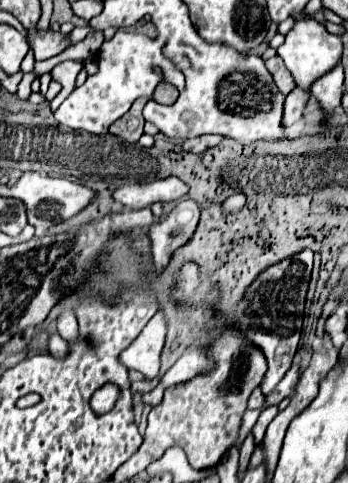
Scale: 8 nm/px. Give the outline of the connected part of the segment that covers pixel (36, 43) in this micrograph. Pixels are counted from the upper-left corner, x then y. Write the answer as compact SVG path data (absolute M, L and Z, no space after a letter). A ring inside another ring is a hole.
M24 23L24 29L28 31L26 39L28 39L28 45L30 45L36 61L44 61L54 55L60 55L64 49L70 47L68 34L62 34L60 31L53 32L51 29L40 31L40 29L36 29L36 25L30 25L30 23L28 25Z

